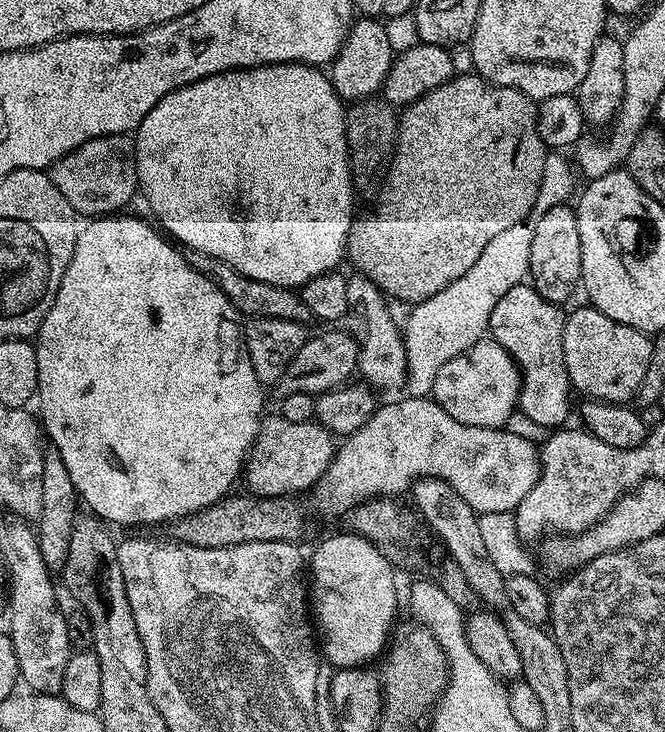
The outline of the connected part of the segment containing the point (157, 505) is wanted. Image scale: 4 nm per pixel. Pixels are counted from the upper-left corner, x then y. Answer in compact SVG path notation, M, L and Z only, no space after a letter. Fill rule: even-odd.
M109 214L99 218L92 218L87 221L88 224L79 229L76 234L76 245L74 254L70 258L70 266L66 266L66 274L62 274L62 282L58 286L58 294L42 322L40 331L34 337L36 346L36 357L38 358L38 404L40 400L39 419L42 421L43 431L46 433L50 444L57 448L58 453L62 454L62 460L69 471L70 479L76 487L76 494L85 504L88 503L93 513L99 516L101 520L112 524L161 524L167 525L169 522L177 520L180 516L188 516L192 512L200 512L208 508L211 504L216 504L224 499L233 491L232 483L241 479L244 465L252 451L252 444L260 433L260 426L264 412L264 392L258 377L254 374L254 366L248 357L248 349L244 347L244 329L242 327L242 316L236 311L234 305L226 294L213 282L208 276L202 275L194 266L188 264L185 253L159 227L147 224L144 220L139 220L136 216L124 216L128 214Z

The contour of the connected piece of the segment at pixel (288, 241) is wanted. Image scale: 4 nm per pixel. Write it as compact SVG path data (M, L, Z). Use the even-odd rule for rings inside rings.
M263 64L257 68L236 68L232 72L219 72L166 94L166 98L162 98L162 102L158 102L154 110L146 114L146 118L142 118L134 133L136 182L142 196L144 192L148 199L153 214L160 219L159 227L173 241L179 242L185 249L201 251L202 254L221 259L246 278L293 290L303 288L306 282L310 282L310 278L318 278L318 274L326 274L341 267L340 259L343 261L348 251L348 235L354 219L354 185L344 137L346 108L340 95L333 90L331 79L320 72L323 71L319 67L310 64Z

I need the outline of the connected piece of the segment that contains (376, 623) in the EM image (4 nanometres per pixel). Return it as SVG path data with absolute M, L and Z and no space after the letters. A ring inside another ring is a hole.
M344 530L341 536L328 536L316 548L316 553L310 556L310 608L314 613L314 628L318 633L318 644L322 649L322 656L325 661L328 660L333 669L341 668L362 668L371 665L372 659L379 657L387 649L390 643L390 637L393 635L394 627L392 623L396 620L396 576L394 566L384 557L379 550L374 547L366 538L353 534L351 531Z

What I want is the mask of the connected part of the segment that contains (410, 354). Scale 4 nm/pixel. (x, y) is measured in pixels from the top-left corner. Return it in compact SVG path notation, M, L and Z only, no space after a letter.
M556 150L549 151L549 154L546 156L545 165L542 166L542 181L539 183L538 197L535 198L534 206L531 208L531 212L526 219L515 226L510 226L509 229L502 230L502 232L486 246L481 257L478 258L477 262L474 262L474 266L472 266L466 274L462 275L461 278L458 278L457 282L452 282L450 286L439 291L438 294L432 298L415 305L409 311L411 313L406 320L406 324L404 322L403 329L408 368L406 390L409 395L422 398L429 397L432 393L438 370L440 370L446 362L457 357L458 354L464 353L470 346L485 337L485 334L488 332L490 313L494 310L495 303L506 294L507 290L512 289L513 286L521 283L528 276L530 243L531 239L534 238L538 218L542 218L542 214L544 214L546 210L550 210L550 207L567 203L570 200L569 197L574 188L574 178L576 179L576 174L573 165L569 159L567 161L563 156L565 156L563 153Z

